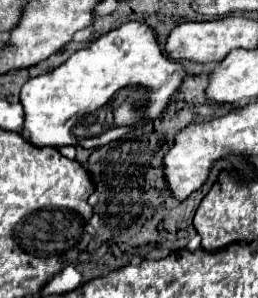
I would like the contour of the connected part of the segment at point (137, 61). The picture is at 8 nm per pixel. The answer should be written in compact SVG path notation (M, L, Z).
M128 22L108 34L100 36L88 48L74 52L64 64L54 68L48 74L30 78L20 90L20 102L24 106L26 124L24 128L30 132L28 140L36 146L68 146L78 144L84 148L100 148L114 140L120 140L128 134L128 130L106 130L100 136L78 138L74 134L74 126L80 118L94 114L98 108L106 106L112 96L126 86L142 86L150 90L148 106L144 118L160 118L170 98L174 98L176 90L182 86L182 78L186 78L186 70L180 62L164 56L160 50L158 36L152 26L144 22Z

